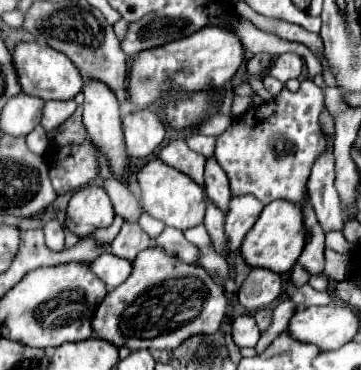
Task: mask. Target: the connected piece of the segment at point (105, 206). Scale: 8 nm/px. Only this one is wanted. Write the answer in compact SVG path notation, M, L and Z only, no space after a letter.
M83 186L73 192L67 206L65 226L79 238L113 222L115 210L109 194L101 186Z

